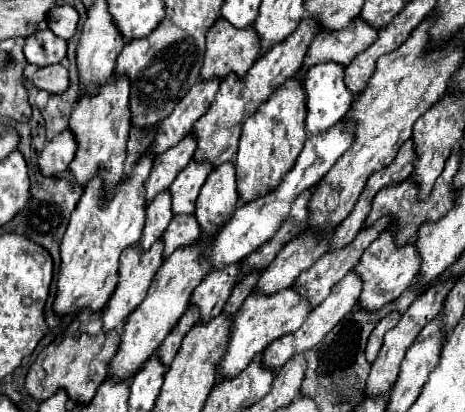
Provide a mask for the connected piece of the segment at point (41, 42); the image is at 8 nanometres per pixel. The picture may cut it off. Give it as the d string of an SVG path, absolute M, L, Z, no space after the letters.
M38 29L26 37L24 57L38 67L60 63L66 57L66 41L56 37L50 29Z

